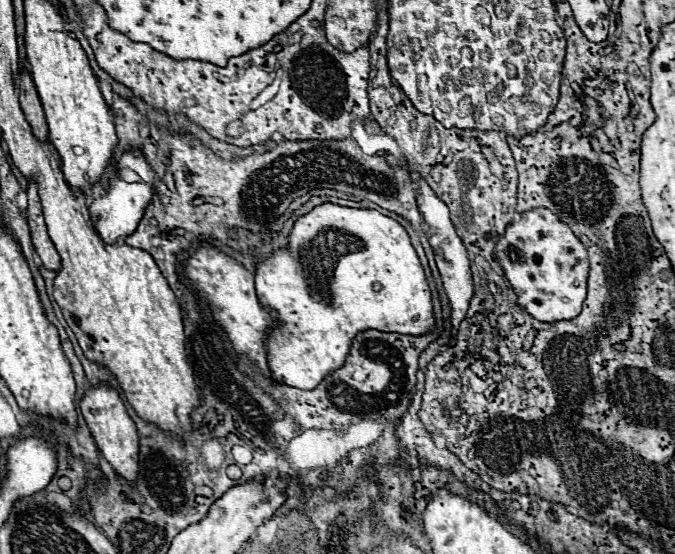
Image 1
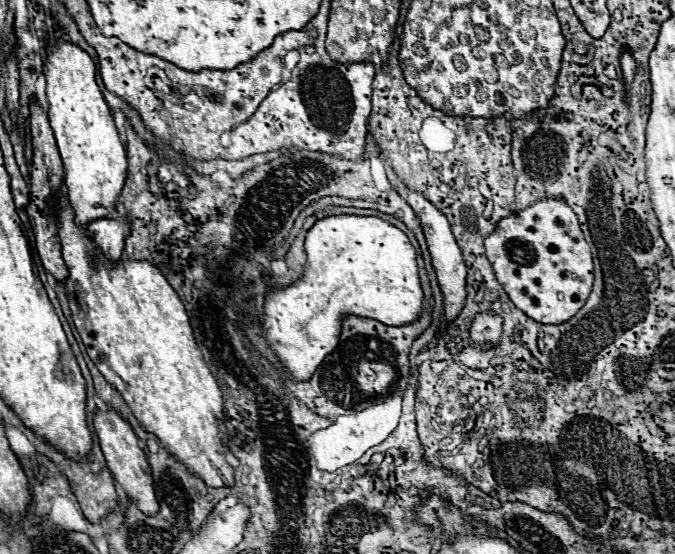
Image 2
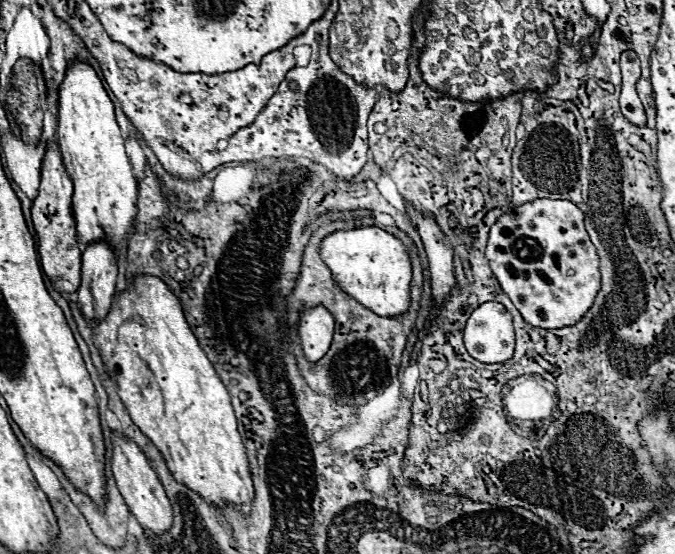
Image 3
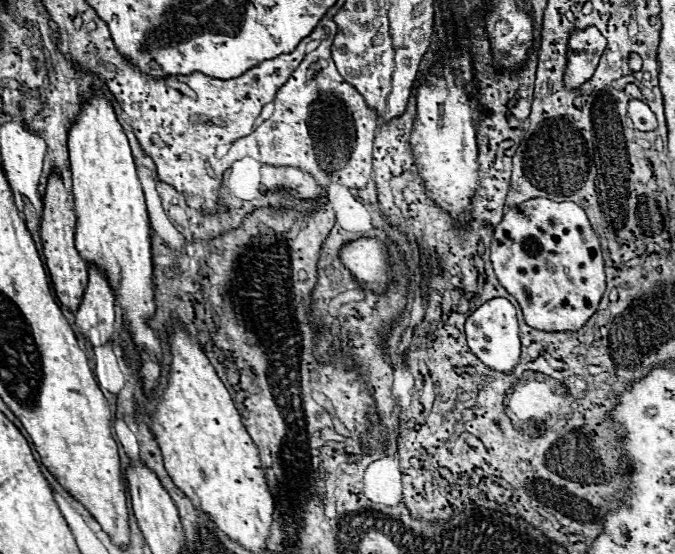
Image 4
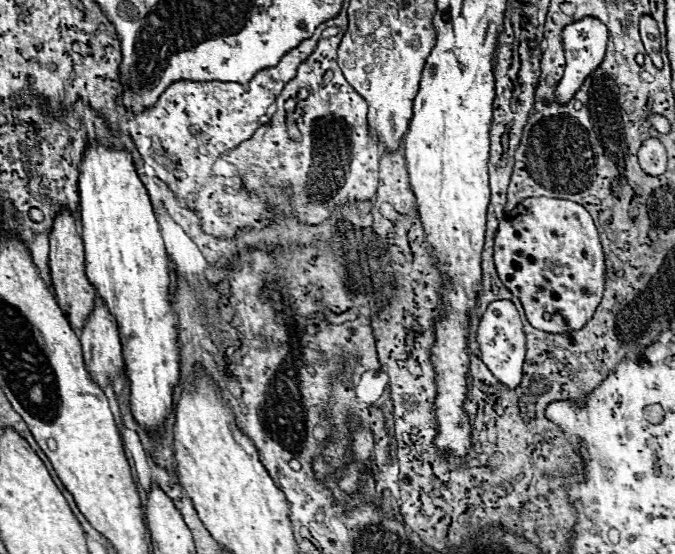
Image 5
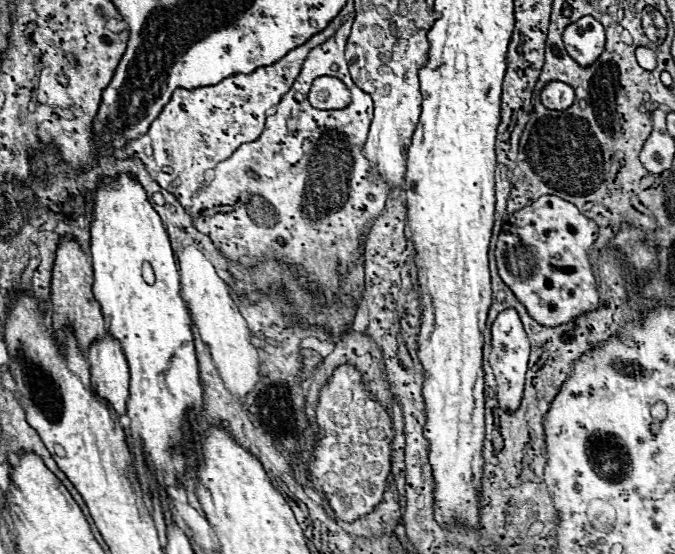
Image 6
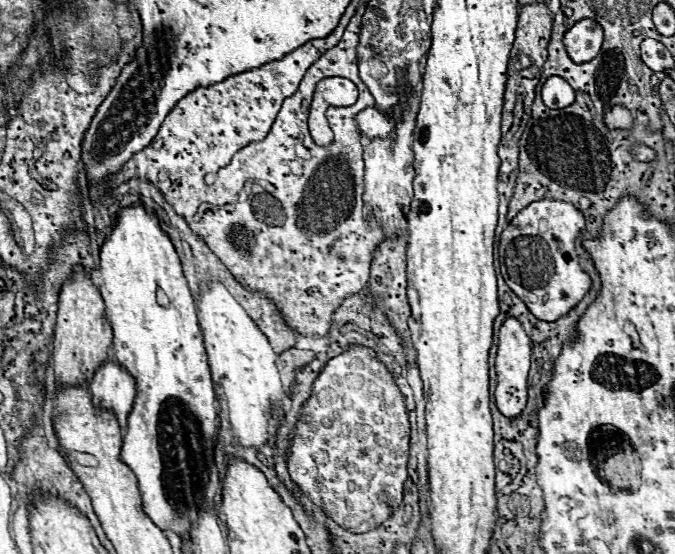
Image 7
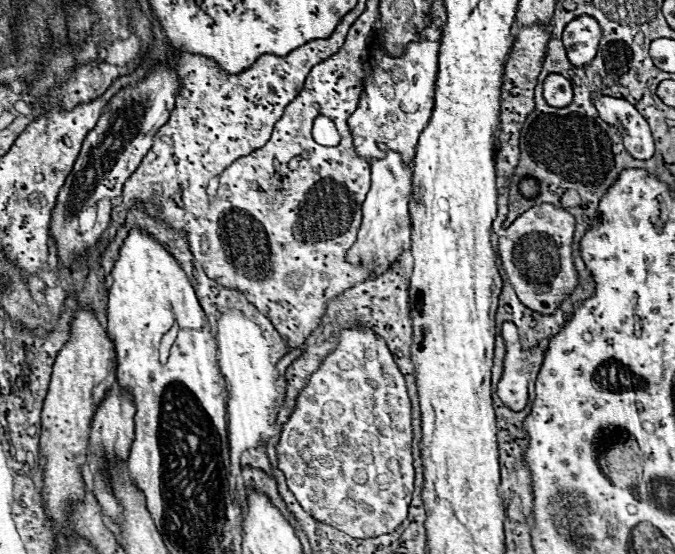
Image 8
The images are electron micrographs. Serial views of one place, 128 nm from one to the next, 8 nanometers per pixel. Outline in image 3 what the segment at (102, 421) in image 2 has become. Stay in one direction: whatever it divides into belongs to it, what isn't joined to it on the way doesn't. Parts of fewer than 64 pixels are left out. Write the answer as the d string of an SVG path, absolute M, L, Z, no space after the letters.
M112 432L112 472L116 478L116 484L130 508L130 512L136 516L136 520L140 522L140 526L156 536L162 536L164 532L168 532L174 524L174 514L172 514L172 506L170 500L164 492L164 486L160 484L156 472L152 470L150 462L146 460L146 456L142 454L142 450L128 438L120 438L116 432Z

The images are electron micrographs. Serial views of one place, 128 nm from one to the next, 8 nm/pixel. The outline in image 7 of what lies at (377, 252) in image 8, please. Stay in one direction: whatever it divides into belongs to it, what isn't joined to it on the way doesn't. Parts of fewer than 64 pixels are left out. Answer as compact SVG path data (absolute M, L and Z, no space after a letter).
M416 88L410 90L410 102L404 108L404 122L398 124L394 130L394 136L386 140L372 140L364 148L364 162L366 162L366 174L364 174L364 216L374 216L378 226L382 228L384 236L388 238L408 238L408 222L406 214L410 212L410 202L414 196L412 180L414 180L414 152L412 148L412 130L416 126L416 112L420 108L418 92Z

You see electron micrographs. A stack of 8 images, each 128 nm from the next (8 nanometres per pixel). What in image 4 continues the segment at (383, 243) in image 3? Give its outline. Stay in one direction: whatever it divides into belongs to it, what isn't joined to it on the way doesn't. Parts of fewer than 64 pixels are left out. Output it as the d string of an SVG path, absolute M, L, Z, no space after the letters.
M358 238L348 242L342 246L340 258L346 268L358 276L358 282L362 282L364 288L370 288L372 292L384 292L388 288L388 258L380 240Z

